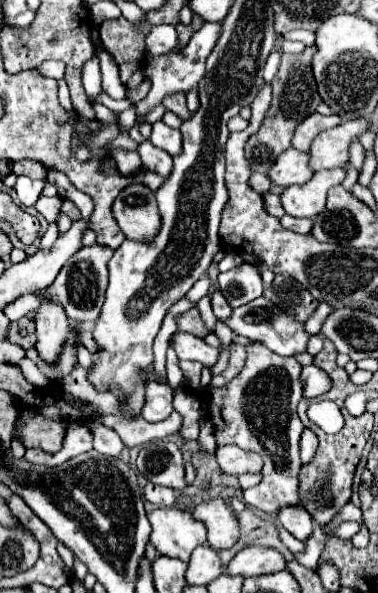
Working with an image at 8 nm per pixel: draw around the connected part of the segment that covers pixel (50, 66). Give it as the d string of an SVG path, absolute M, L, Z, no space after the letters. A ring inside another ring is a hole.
M44 61L36 67L36 71L42 73L44 77L52 77L52 79L62 79L65 74L62 61Z

